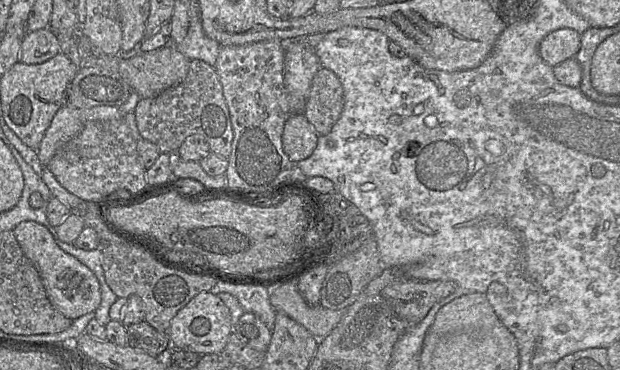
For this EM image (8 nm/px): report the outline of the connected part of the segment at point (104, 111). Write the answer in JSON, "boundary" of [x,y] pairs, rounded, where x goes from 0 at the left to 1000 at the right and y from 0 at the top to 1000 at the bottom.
{"boundary":[[[102,284],[85,324],[60,405],[66,443],[74,451],[92,408],[119,373],[145,327],[200,322],[190,286],[153,286],[126,295]]]}

